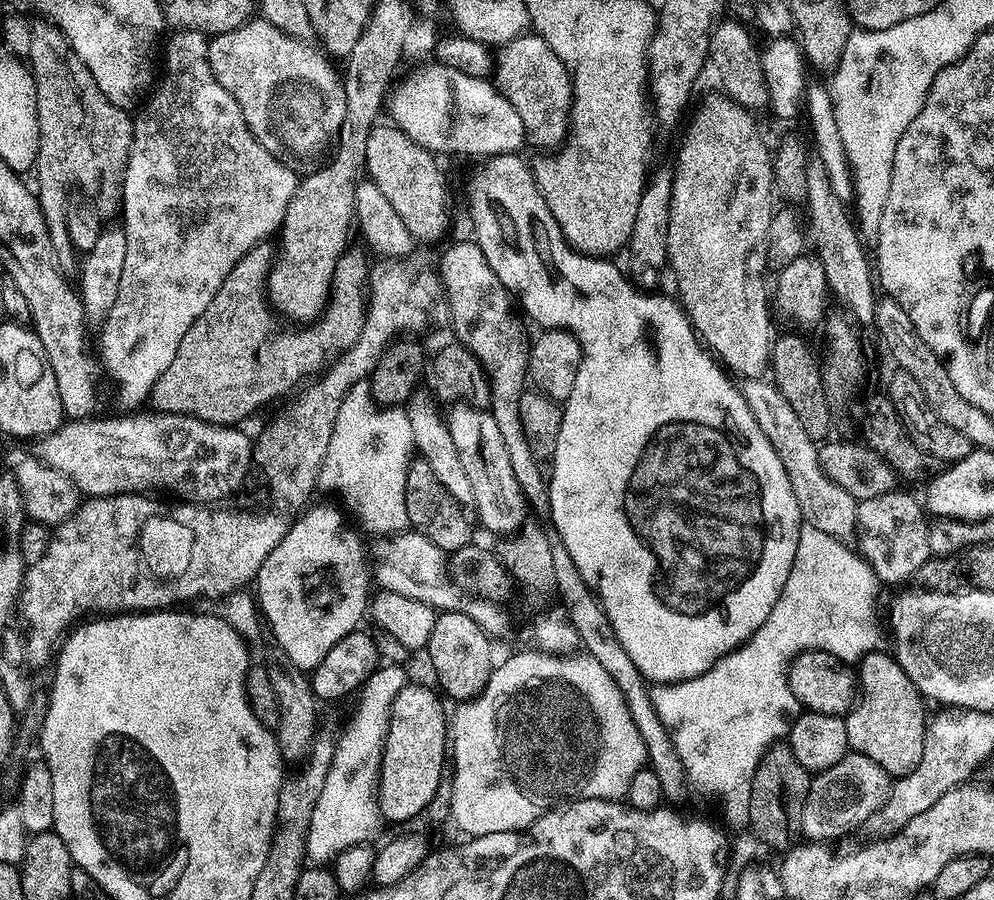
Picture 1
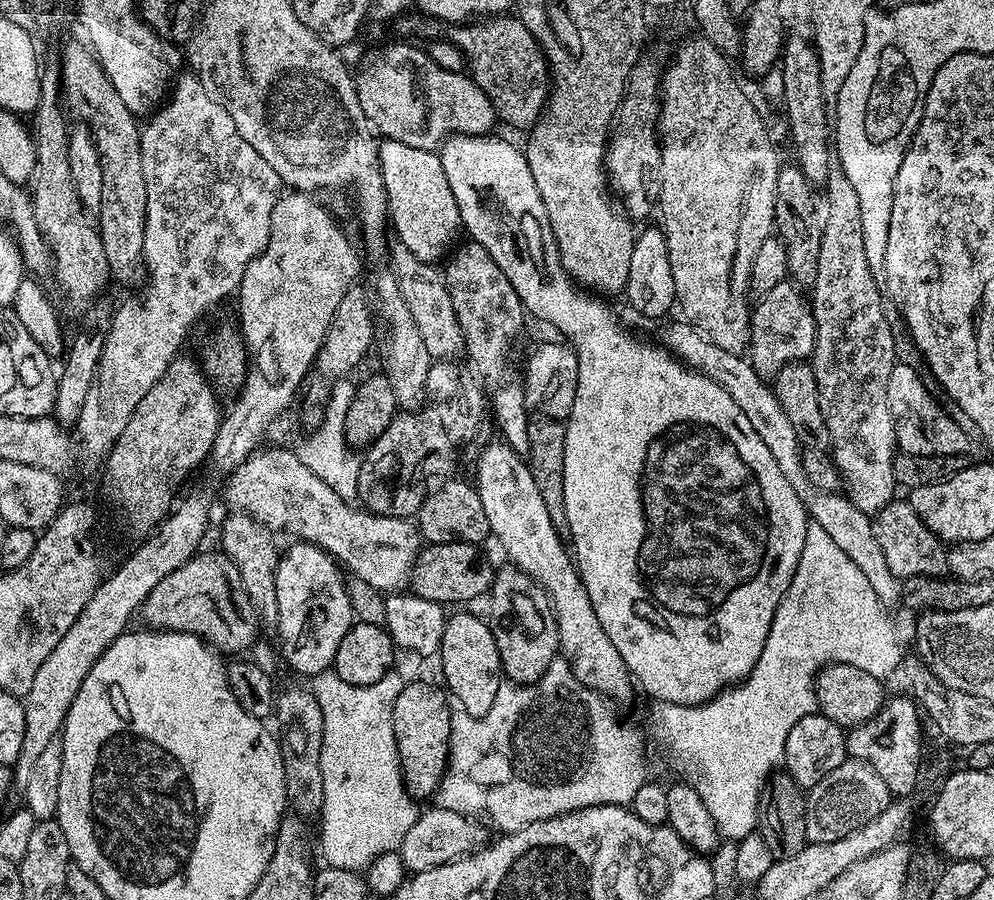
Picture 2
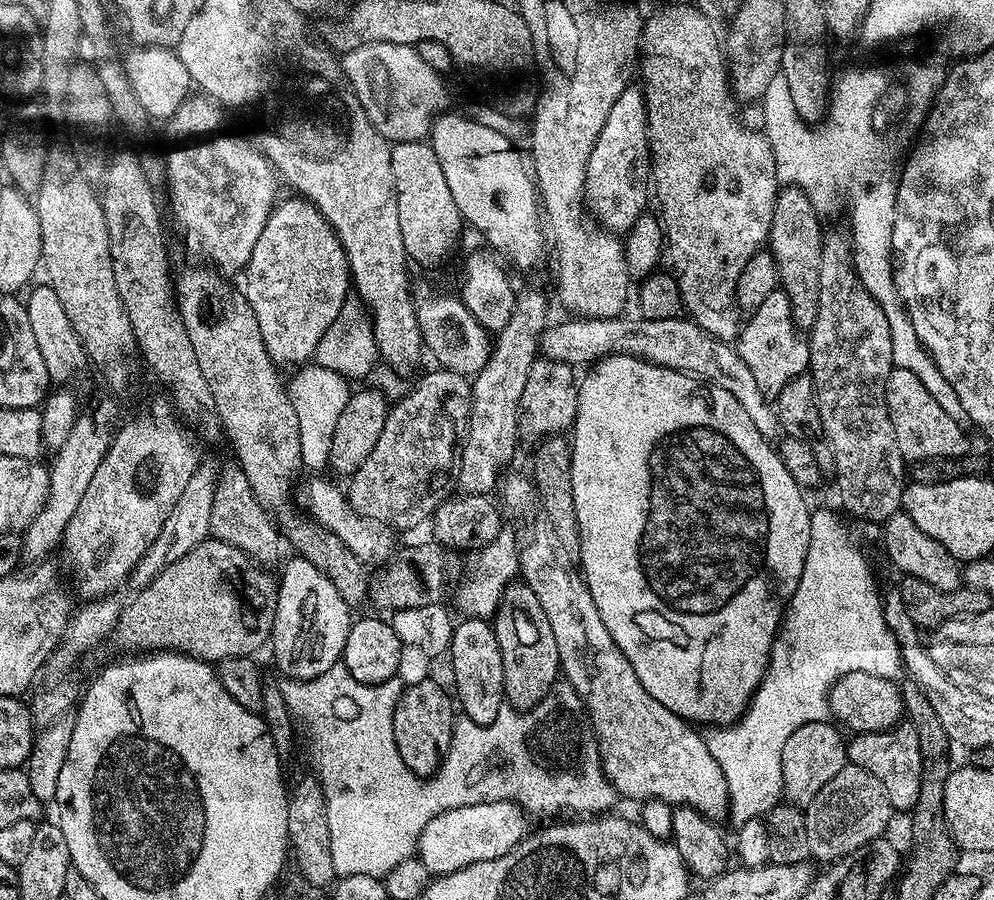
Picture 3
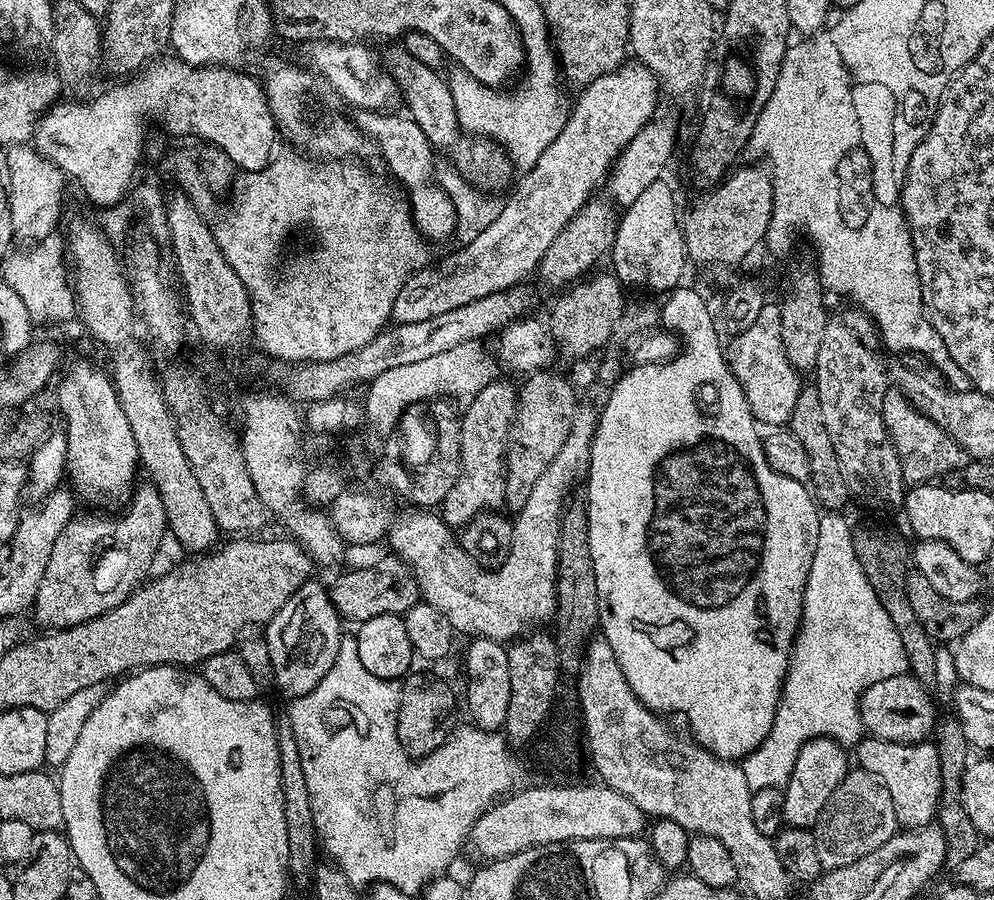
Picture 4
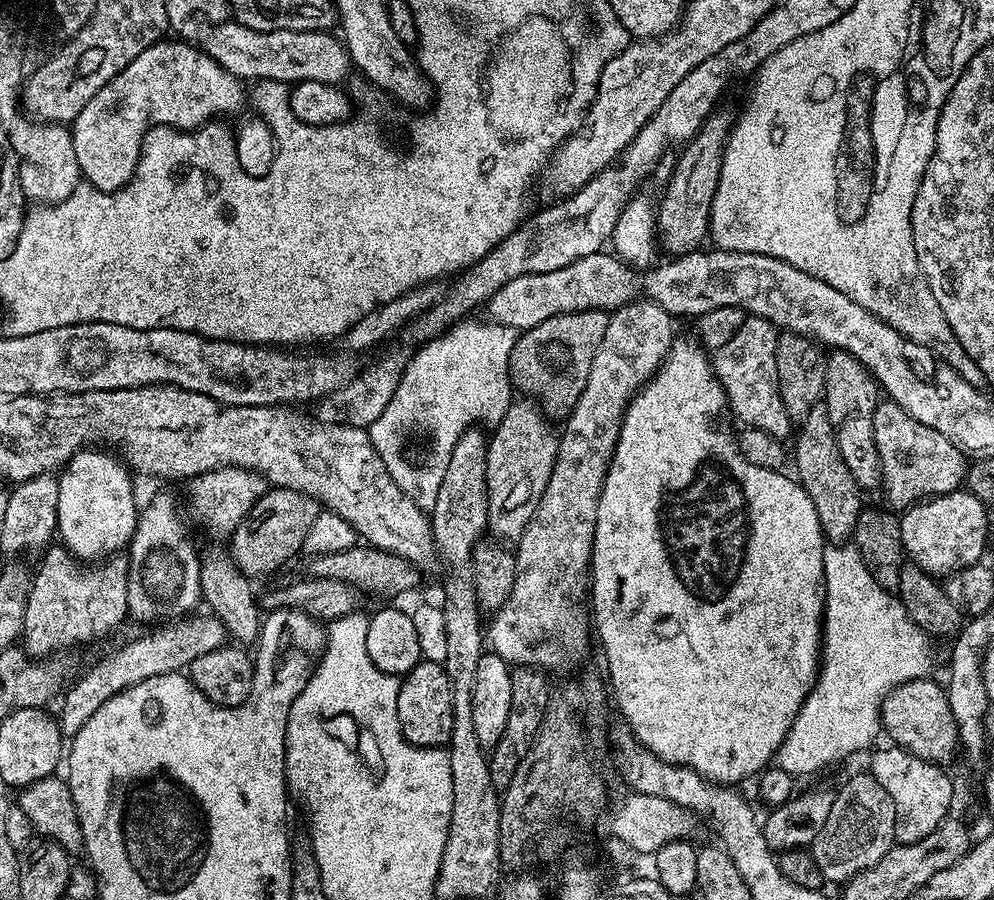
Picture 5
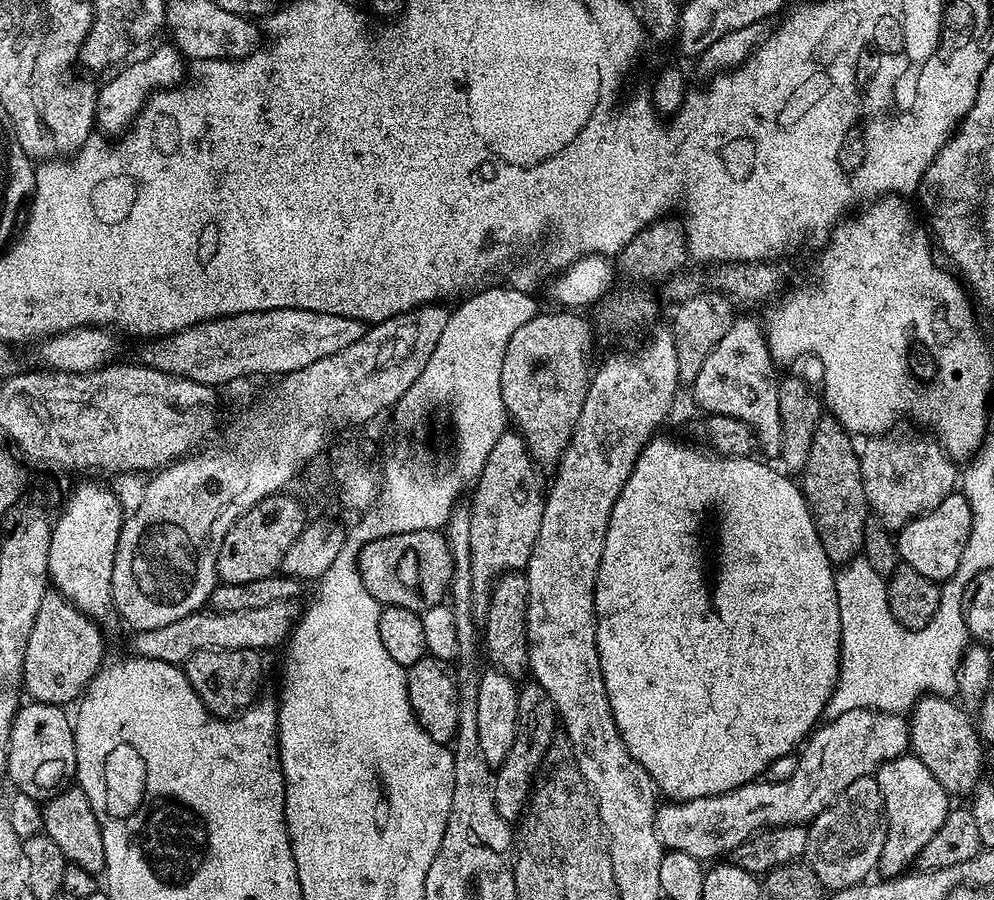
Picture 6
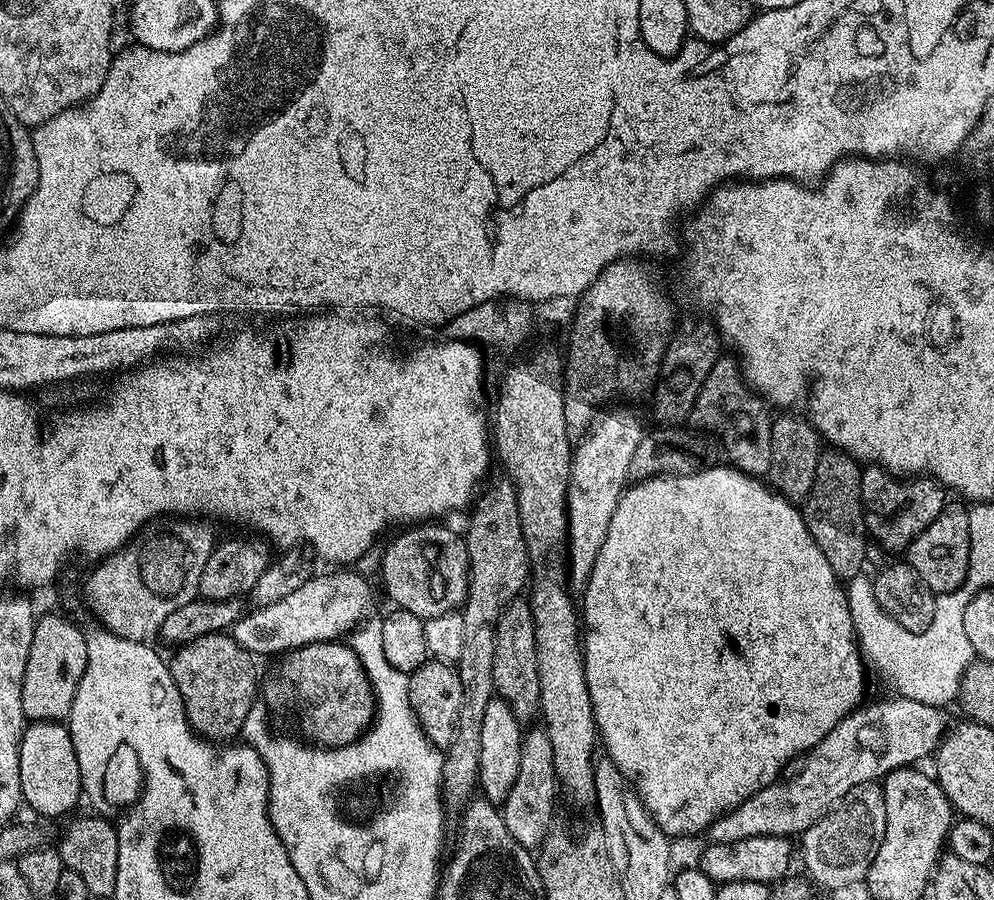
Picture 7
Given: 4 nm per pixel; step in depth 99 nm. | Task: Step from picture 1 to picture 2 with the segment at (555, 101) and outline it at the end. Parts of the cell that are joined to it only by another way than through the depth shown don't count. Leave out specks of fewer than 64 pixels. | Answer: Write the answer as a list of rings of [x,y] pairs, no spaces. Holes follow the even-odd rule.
[[[515,15],[476,18],[451,29],[450,39],[464,55],[472,80],[490,98],[501,121],[530,130],[540,121],[550,95],[548,59],[527,26]]]

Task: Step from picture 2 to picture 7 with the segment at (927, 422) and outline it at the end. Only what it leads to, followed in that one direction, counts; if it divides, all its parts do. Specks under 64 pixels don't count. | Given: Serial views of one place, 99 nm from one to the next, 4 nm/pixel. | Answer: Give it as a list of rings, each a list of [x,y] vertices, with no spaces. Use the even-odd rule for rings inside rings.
[[[868,464],[860,473],[860,497],[864,503],[864,521],[869,537],[885,553],[903,553],[942,514],[946,503],[946,489],[939,480],[923,474],[915,478],[901,478],[880,464]]]

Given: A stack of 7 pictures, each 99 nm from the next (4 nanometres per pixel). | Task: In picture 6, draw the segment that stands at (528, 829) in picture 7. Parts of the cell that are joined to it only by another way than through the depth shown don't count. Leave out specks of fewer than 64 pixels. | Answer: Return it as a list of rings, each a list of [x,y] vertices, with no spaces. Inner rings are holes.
[[[528,682],[525,688],[523,685],[518,691],[518,722],[514,743],[510,746],[510,754],[506,754],[506,758],[495,769],[492,777],[494,806],[504,820],[516,822],[523,816],[525,808],[528,807],[528,798],[532,795],[532,786],[539,773],[542,758],[557,732],[558,717],[550,694],[535,682]]]

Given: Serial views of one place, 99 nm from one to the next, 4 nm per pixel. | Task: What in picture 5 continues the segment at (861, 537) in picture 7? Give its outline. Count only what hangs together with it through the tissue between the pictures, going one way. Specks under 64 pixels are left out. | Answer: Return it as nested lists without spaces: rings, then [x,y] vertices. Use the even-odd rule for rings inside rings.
[[[825,403],[815,404],[810,414],[806,414],[804,419],[799,421],[795,440],[797,472],[795,475],[799,484],[806,490],[806,494],[810,494],[814,510],[818,510],[818,522],[824,531],[825,541],[832,544],[851,541],[862,509],[860,503],[862,489],[856,484],[854,476],[850,474],[850,469],[842,458]]]

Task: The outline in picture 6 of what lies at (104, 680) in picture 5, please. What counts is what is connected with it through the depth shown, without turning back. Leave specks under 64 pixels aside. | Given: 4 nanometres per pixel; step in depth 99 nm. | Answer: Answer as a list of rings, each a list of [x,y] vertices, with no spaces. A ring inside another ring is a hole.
[[[283,600],[270,606],[261,606],[259,610],[191,612],[186,618],[178,618],[178,622],[170,622],[170,626],[158,626],[158,630],[136,632],[136,641],[133,642],[131,651],[135,655],[145,656],[147,660],[180,666],[193,654],[202,650],[265,650],[264,648],[272,648],[278,643],[281,645],[288,638],[290,625],[298,616],[296,606],[295,603]]]

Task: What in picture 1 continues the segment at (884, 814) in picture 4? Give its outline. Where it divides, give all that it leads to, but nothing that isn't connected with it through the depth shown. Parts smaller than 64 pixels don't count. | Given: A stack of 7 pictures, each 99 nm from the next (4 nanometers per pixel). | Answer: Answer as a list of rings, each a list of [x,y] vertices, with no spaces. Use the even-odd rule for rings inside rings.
[[[849,751],[848,755],[838,762],[838,766],[830,766],[830,770],[817,772],[812,776],[812,785],[806,794],[806,806],[802,806],[800,832],[812,842],[830,842],[847,832],[863,829],[864,823],[883,804],[892,793],[893,781],[878,766],[878,762],[870,762],[862,754]]]

